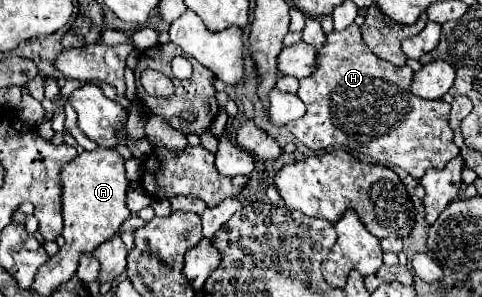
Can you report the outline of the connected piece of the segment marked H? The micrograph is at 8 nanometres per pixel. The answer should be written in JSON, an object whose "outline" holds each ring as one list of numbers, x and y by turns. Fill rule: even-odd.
{"outline":[[357,24,343,32,333,30,319,52,311,76,299,80,297,96,305,102,305,116,287,124,307,148,321,150,343,146,371,156,383,164,395,164,421,180,429,168,443,168,459,154,449,128,449,104,443,100,421,100,411,94,413,70,397,68,377,58,363,42]]}

